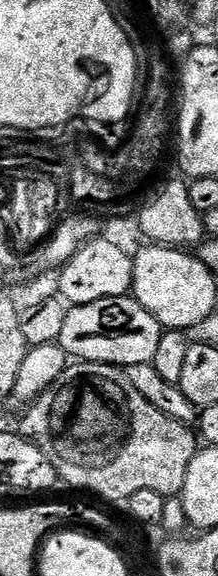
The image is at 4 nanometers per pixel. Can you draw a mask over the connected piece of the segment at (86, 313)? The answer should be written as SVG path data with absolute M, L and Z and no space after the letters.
M133 296L106 298L93 300L93 304L72 306L69 317L61 327L58 344L72 359L126 368L154 363L163 332L159 321Z

